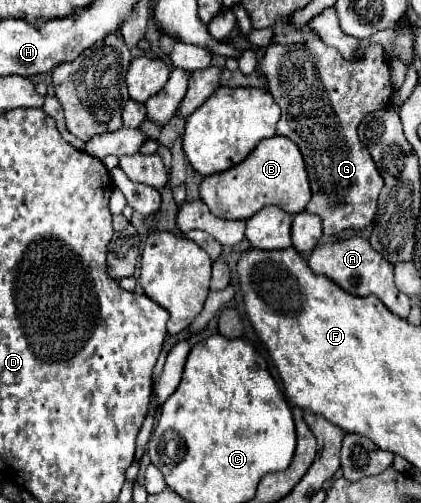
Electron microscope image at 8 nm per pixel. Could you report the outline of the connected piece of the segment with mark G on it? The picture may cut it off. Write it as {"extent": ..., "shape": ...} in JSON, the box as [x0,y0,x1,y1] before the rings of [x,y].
{"extent":[257,18,393,236],"shape":[[[283,18],[277,20],[273,28],[275,28],[275,42],[267,46],[267,54],[259,62],[257,70],[267,76],[269,92],[283,110],[281,120],[277,122],[277,134],[291,138],[299,146],[305,158],[311,192],[313,192],[305,210],[309,210],[309,214],[321,216],[323,234],[327,236],[335,236],[347,228],[361,230],[373,222],[377,212],[377,196],[379,190],[383,188],[383,178],[375,168],[371,154],[359,142],[357,136],[357,126],[361,118],[373,110],[387,106],[393,94],[393,86],[389,80],[389,64],[383,56],[383,50],[379,46],[371,46],[361,60],[349,62],[339,54],[337,48],[329,48],[317,36],[309,34],[305,26],[295,30],[289,26],[289,20]]]}

